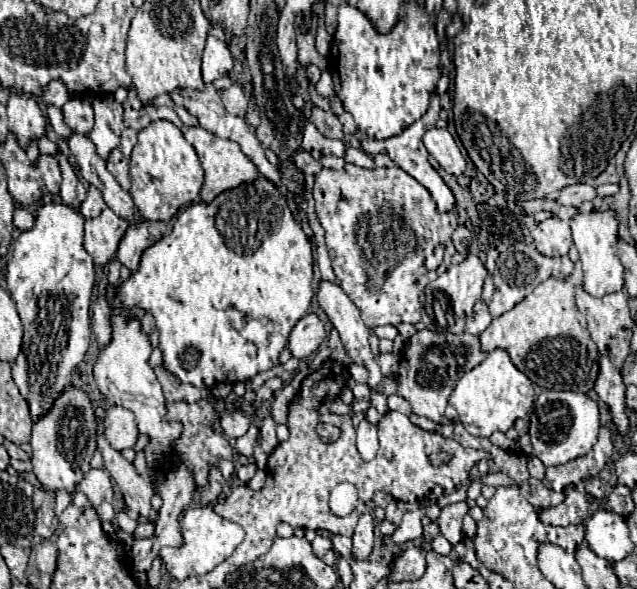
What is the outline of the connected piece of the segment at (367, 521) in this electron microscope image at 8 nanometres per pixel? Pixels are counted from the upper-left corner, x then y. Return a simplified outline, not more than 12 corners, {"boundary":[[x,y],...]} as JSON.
{"boundary":[[362,514],[354,530],[354,556],[366,560],[372,552],[376,520]]}

